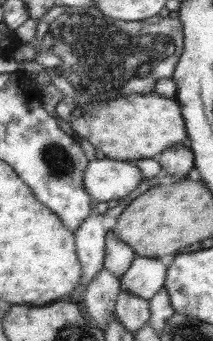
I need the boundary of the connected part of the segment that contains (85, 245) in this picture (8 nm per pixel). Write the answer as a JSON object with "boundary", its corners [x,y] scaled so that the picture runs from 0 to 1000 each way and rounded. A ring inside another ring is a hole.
{"boundary":[[[432,619],[343,680],[352,736],[380,774],[376,830],[413,836],[479,792],[502,689],[488,628]]]}

